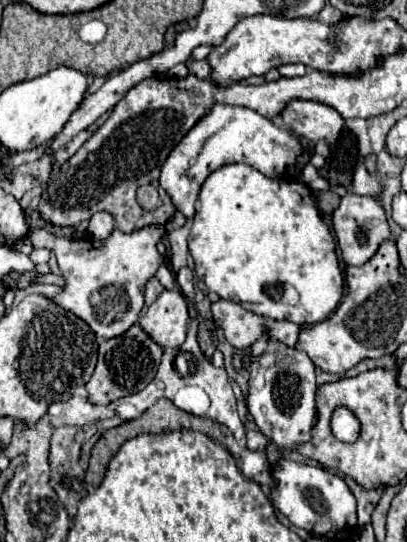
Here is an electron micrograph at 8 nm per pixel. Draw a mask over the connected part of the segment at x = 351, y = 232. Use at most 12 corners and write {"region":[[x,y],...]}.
{"region":[[348,190],[334,212],[342,260],[362,266],[390,236],[382,204]]}

